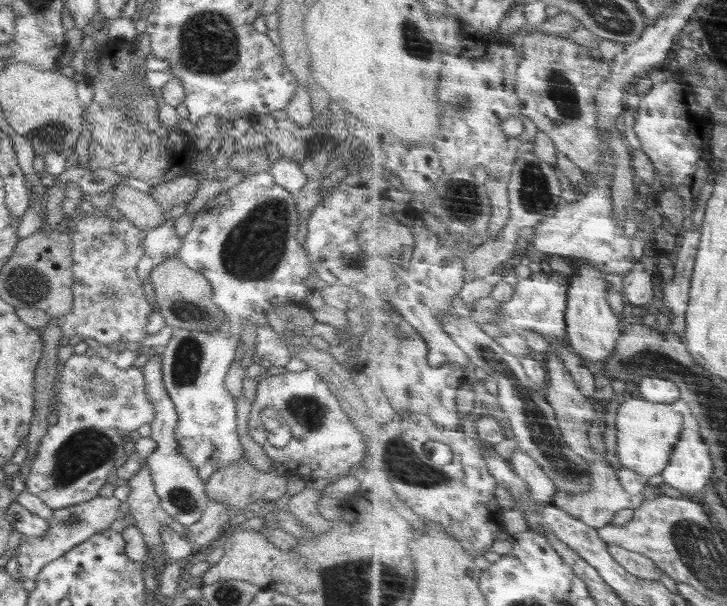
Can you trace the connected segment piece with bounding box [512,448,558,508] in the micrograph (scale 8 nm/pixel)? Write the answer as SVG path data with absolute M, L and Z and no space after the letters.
M517 448L513 452L512 465L529 484L538 508L554 505L558 494L557 482L543 469L539 460Z

